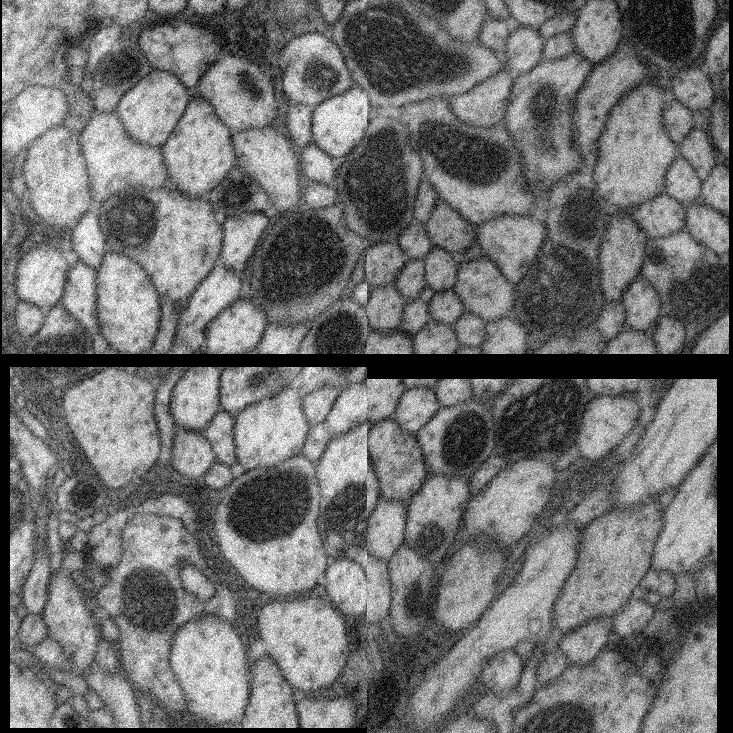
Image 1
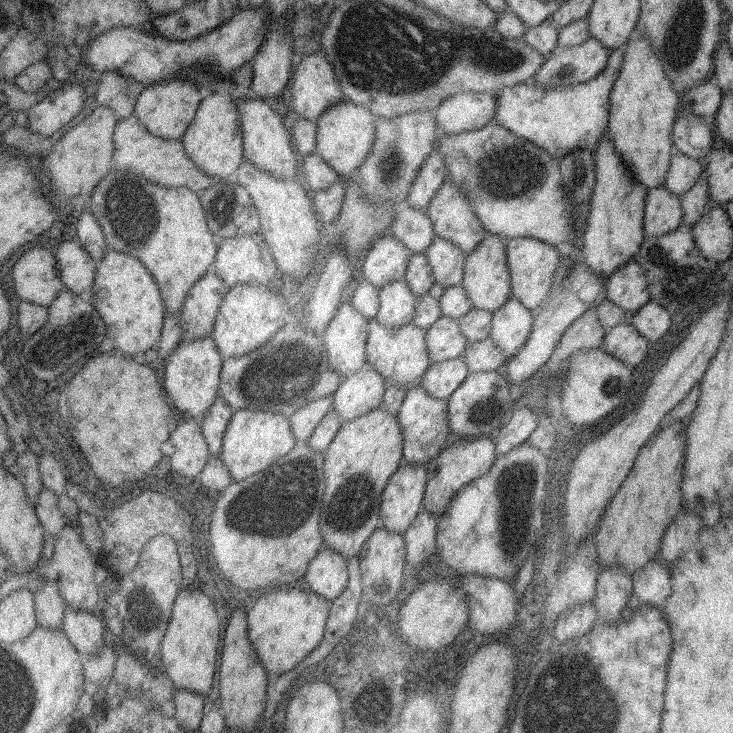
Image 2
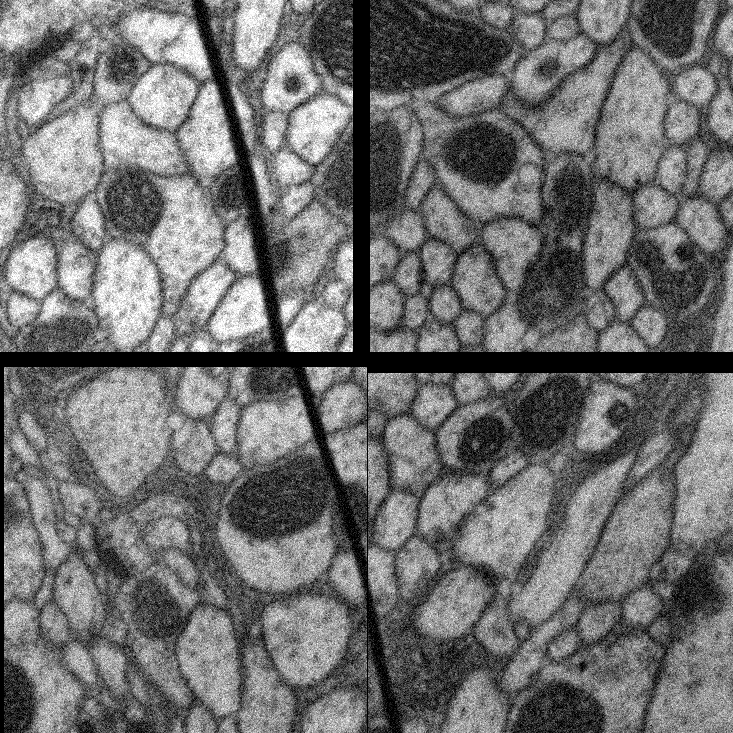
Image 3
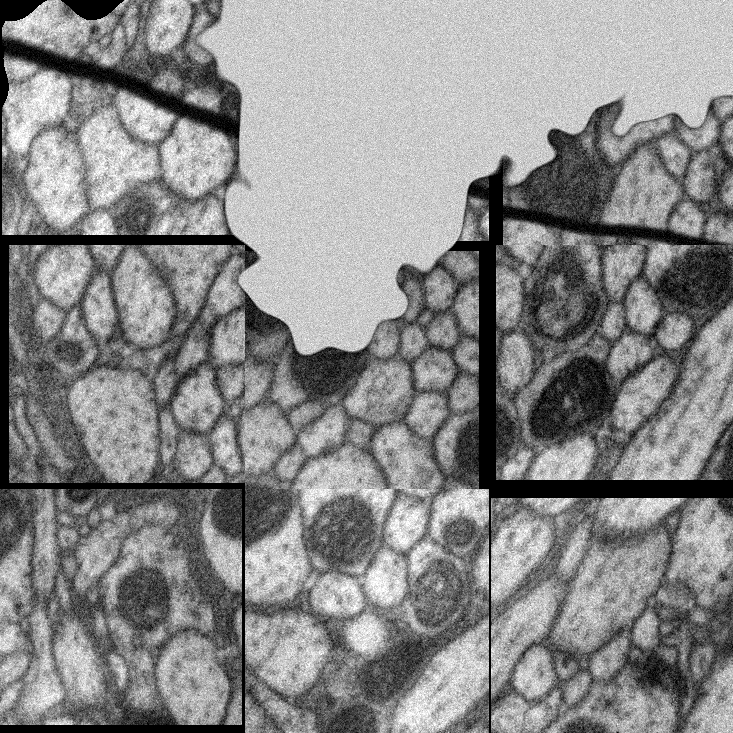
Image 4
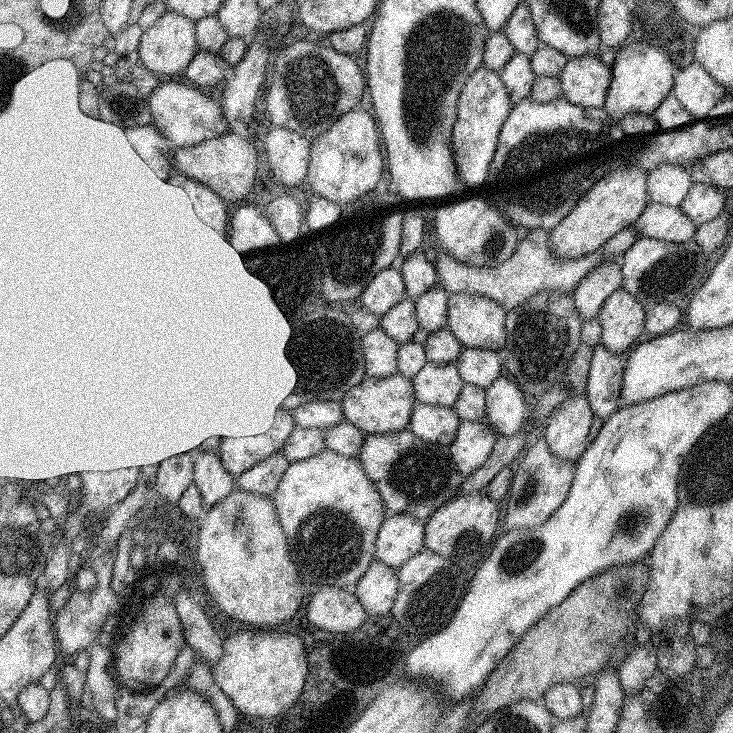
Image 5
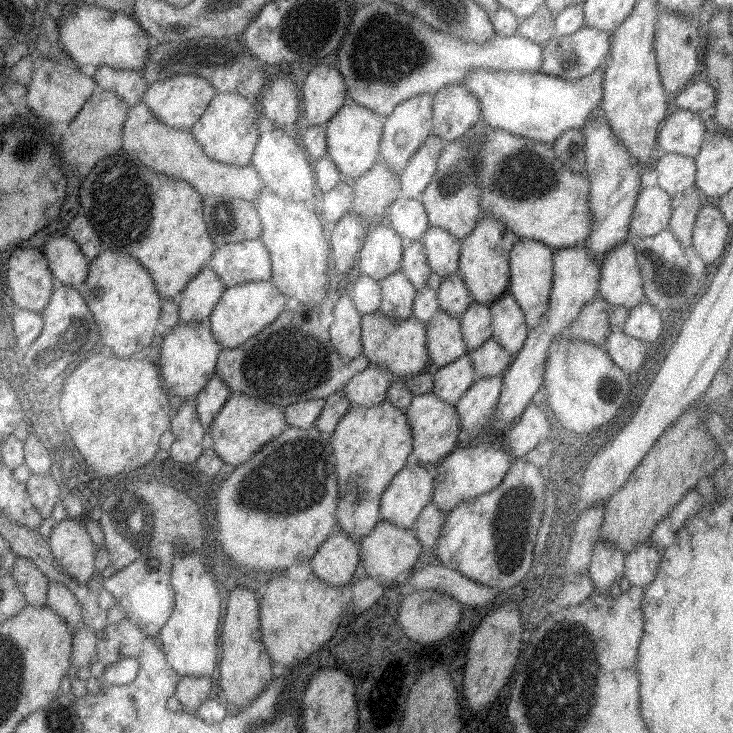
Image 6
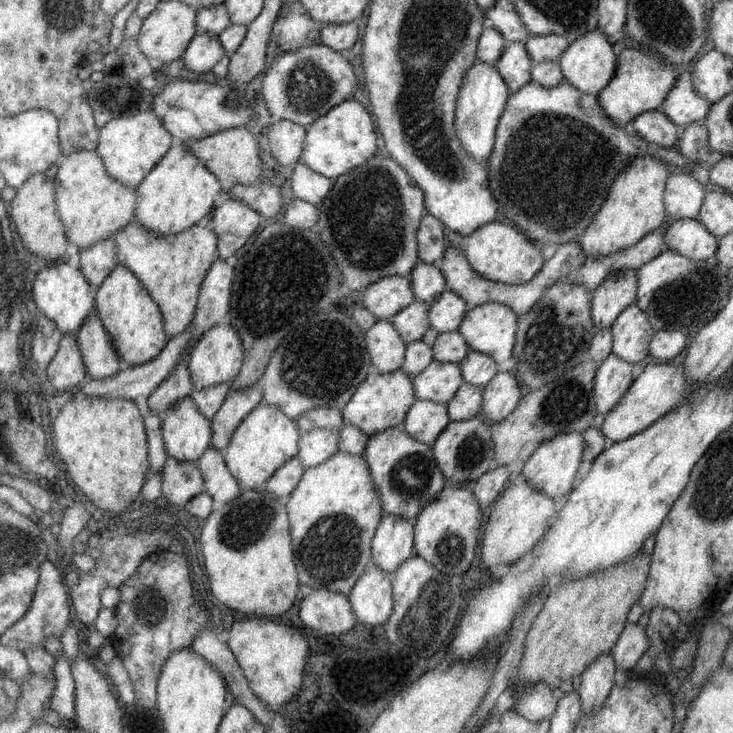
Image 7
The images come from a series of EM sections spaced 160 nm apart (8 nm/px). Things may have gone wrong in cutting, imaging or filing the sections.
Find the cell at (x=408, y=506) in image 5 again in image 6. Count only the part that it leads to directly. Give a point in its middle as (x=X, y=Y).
(x=436, y=429)

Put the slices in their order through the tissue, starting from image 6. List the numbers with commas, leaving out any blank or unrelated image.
6, 2, 3, 1, 4, 7, 5

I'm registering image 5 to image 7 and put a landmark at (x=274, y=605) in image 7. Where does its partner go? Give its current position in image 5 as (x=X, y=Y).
(x=278, y=604)

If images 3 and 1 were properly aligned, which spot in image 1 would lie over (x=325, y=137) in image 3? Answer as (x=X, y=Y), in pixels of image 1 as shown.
(x=354, y=136)

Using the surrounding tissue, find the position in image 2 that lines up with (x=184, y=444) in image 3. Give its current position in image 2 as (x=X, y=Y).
(x=177, y=452)

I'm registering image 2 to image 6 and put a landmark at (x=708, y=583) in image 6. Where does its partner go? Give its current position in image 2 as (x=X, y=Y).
(x=717, y=583)

